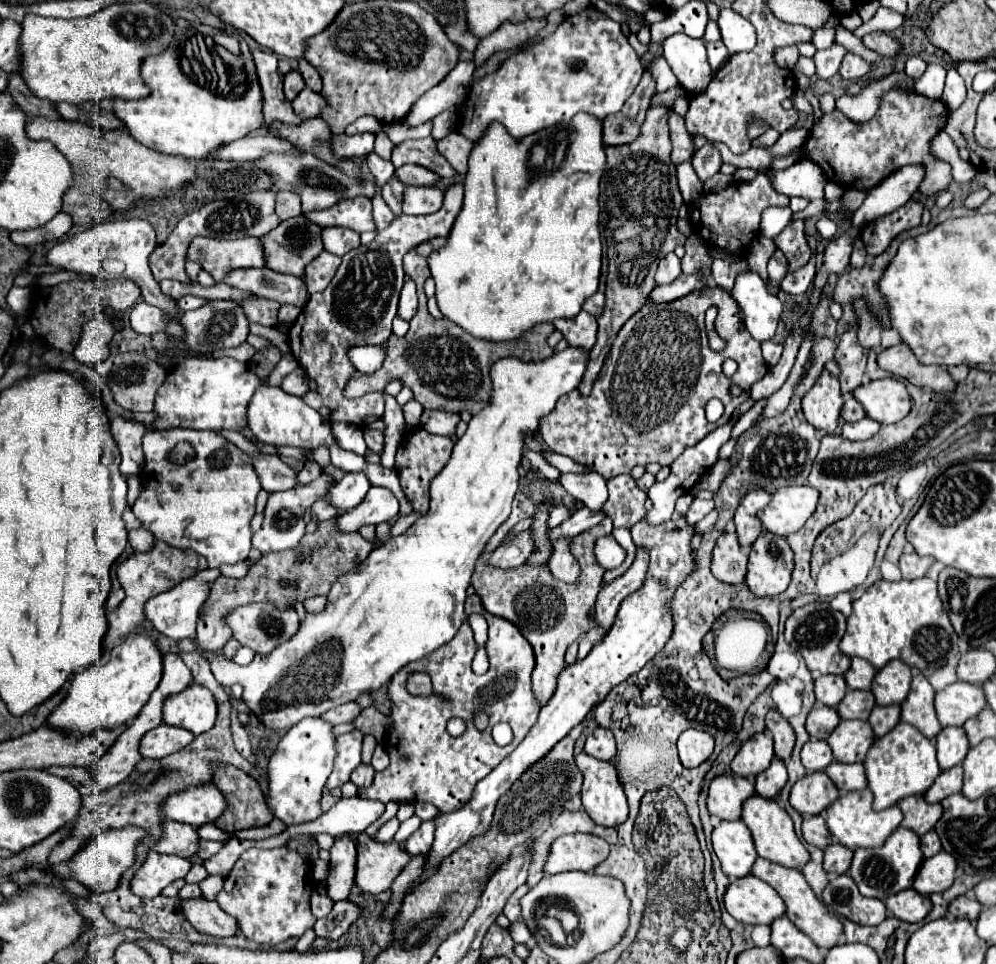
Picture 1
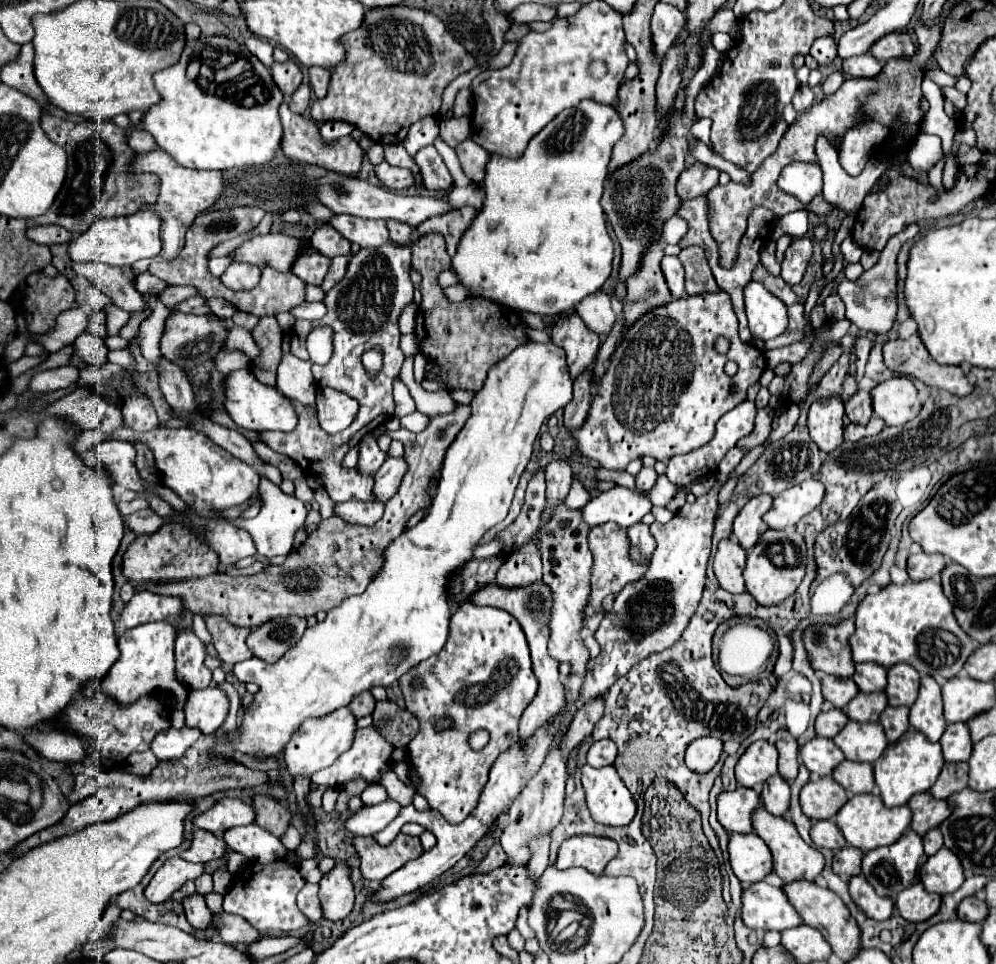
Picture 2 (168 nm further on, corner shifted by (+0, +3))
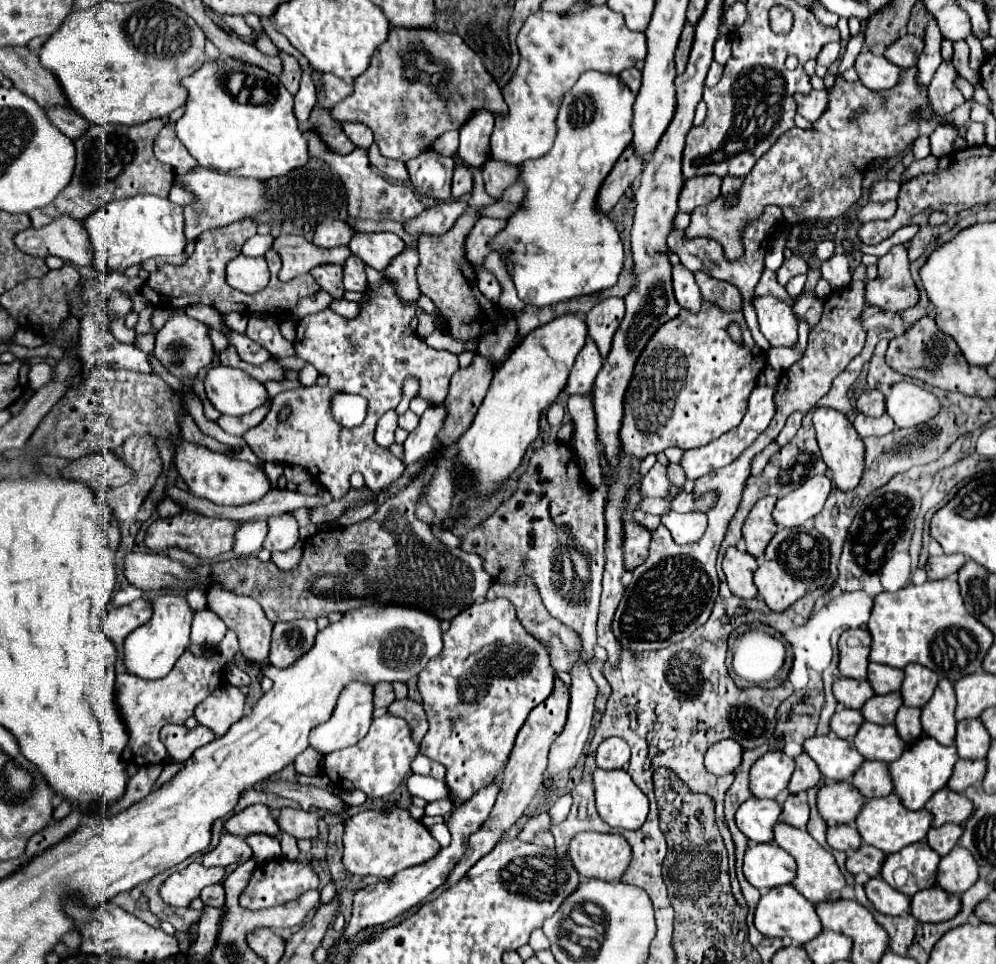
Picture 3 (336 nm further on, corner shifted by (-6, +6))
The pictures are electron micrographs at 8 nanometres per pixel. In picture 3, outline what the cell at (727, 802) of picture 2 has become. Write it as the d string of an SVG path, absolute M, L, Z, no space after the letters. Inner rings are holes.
M748 797L736 811L736 825L752 843L768 843L774 839L772 827L780 821L780 811L774 799Z

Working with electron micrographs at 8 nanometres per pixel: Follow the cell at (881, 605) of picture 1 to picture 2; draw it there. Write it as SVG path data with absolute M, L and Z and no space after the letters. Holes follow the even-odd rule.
M908 580L902 586L890 584L890 586L882 588L878 594L868 594L858 604L856 632L850 638L850 646L852 646L854 662L874 662L884 668L906 662L906 664L914 666L922 676L930 674L936 678L942 676L946 680L954 678L962 670L966 658L974 652L970 636L958 626L954 612L952 612L952 602L942 592L942 584L938 580L924 580L924 582Z

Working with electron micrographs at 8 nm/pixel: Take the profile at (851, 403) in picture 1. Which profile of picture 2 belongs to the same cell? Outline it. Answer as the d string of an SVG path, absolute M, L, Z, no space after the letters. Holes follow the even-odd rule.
M858 390L850 398L850 402L846 402L846 414L848 414L850 422L866 426L870 422L870 418L872 418L872 398L870 398L870 392Z

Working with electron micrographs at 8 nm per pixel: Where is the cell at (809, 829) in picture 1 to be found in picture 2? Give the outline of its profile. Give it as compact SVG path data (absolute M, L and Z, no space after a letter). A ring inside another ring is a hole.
M822 820L822 822L814 822L810 836L814 840L816 846L820 848L830 848L830 850L840 850L846 846L846 838L842 836L840 828L836 826L834 820Z

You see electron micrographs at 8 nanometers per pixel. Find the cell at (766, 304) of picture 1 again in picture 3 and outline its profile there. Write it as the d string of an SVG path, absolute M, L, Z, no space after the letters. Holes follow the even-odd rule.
M762 295L754 299L754 309L758 315L758 325L762 335L774 347L792 347L798 339L798 321L792 307L778 297Z

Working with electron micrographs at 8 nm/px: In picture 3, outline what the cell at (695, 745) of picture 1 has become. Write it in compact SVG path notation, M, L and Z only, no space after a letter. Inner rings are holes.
M724 739L708 747L704 767L708 767L708 773L712 775L726 775L736 771L740 767L740 761L742 761L740 743L736 743L734 739Z

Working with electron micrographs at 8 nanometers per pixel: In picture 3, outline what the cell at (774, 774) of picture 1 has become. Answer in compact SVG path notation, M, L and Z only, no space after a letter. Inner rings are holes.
M788 795L788 799L782 803L782 815L780 819L794 827L804 827L808 821L808 803L800 795Z

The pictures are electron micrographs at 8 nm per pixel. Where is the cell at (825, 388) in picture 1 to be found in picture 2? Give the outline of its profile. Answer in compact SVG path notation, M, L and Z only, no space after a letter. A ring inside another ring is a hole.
M838 396L816 400L808 412L810 438L822 452L832 452L844 442L844 404Z

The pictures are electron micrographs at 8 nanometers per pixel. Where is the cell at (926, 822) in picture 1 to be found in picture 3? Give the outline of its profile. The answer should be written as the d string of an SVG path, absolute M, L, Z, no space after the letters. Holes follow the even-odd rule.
M948 787L940 789L940 793L932 795L932 801L924 805L926 811L934 815L932 827L940 827L944 823L962 823L972 813L972 803L960 795L952 793Z

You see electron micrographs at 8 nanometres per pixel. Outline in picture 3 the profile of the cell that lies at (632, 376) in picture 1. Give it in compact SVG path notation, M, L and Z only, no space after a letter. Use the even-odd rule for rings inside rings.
M702 301L700 313L682 309L678 317L660 325L636 361L624 397L622 451L634 459L644 459L668 447L694 449L708 445L742 421L756 377L764 367L766 353L754 343L742 313L724 313L710 301ZM730 321L738 321L742 327L742 347L726 331Z

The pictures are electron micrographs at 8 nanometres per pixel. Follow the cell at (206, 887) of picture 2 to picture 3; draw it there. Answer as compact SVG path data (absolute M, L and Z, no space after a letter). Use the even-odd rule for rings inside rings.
M220 883L216 885L208 885L202 889L200 893L204 905L212 905L212 907L222 907L224 905L224 887Z

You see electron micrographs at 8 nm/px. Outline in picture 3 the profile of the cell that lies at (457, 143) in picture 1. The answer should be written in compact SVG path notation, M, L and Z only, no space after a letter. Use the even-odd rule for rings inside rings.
M486 159L482 165L482 175L484 175L484 185L486 193L494 199L502 195L502 191L518 181L518 169L508 163L500 163L496 159Z

